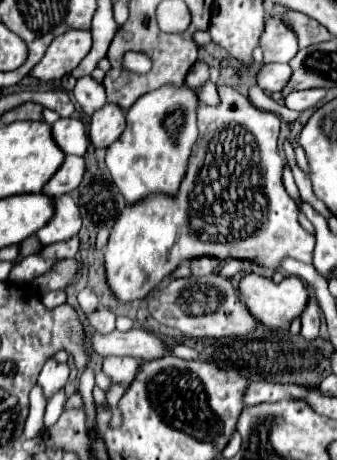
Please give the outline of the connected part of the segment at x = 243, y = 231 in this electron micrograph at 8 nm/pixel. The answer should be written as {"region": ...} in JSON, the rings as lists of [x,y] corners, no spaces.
{"region":[[[223,84],[217,88],[217,92],[217,106],[199,104],[197,108],[199,138],[193,146],[179,194],[173,198],[167,194],[149,194],[149,198],[143,198],[137,206],[125,206],[111,230],[109,242],[105,246],[105,268],[107,282],[121,302],[145,298],[179,264],[189,262],[189,258],[201,258],[205,254],[217,260],[247,260],[271,272],[281,268],[283,258],[295,258],[299,262],[311,264],[315,236],[303,230],[297,222],[297,206],[283,186],[283,160],[277,148],[281,126],[279,116],[255,108],[247,96],[231,86]]]}

